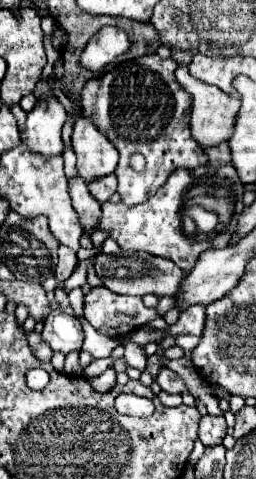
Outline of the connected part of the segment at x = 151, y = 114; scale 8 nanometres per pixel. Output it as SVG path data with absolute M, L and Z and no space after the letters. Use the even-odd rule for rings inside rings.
M155 55L137 57L125 61L101 77L89 79L81 91L81 113L89 117L101 133L119 151L119 165L115 177L119 181L117 193L127 205L145 203L167 177L177 169L195 169L207 165L203 145L193 141L189 133L189 93L177 85L175 69L179 65L169 57L161 59ZM141 153L147 159L145 171L137 173L129 167L129 157Z

